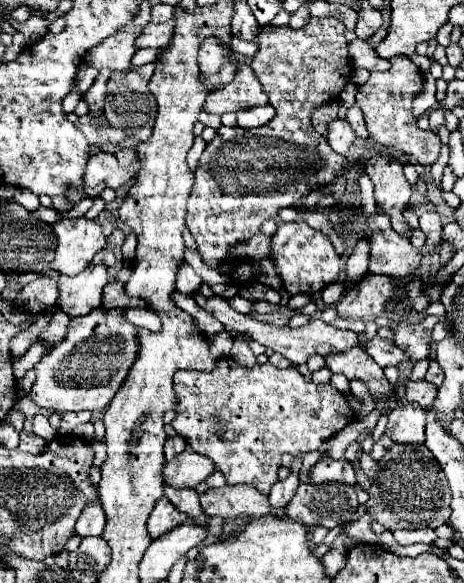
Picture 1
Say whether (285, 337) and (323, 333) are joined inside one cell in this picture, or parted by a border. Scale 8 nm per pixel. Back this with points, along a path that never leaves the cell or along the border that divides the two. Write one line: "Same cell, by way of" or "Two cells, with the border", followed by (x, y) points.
Same cell, by way of (304, 342)

